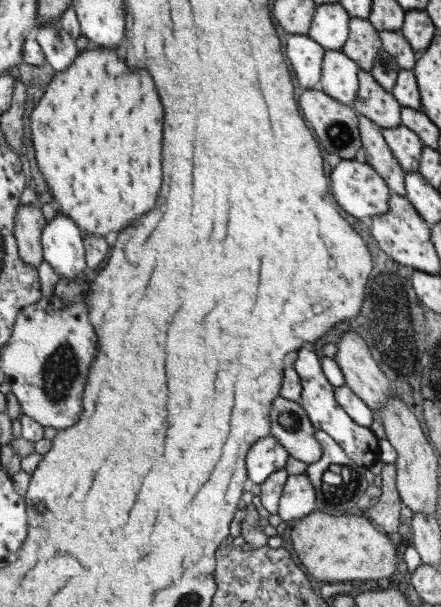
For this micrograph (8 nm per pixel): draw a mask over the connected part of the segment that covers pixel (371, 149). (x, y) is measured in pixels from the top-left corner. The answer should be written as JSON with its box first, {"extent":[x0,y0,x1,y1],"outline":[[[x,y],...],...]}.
{"extent":[358,116,404,196],"outline":[[[358,116],[360,147],[365,154],[365,163],[383,179],[389,191],[404,196],[404,171],[384,142],[381,128],[365,116]]]}

